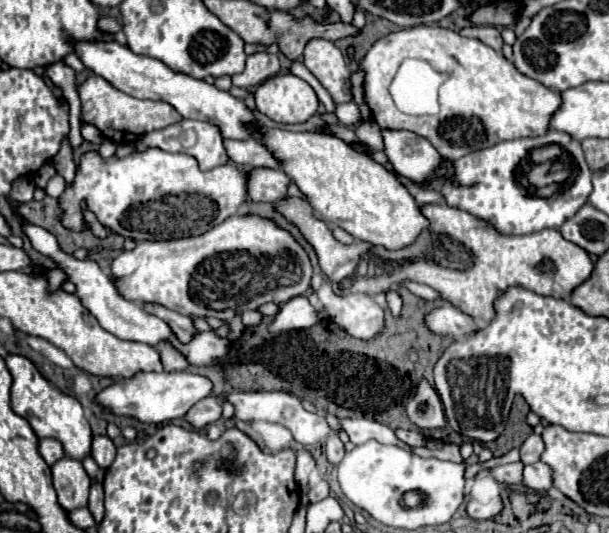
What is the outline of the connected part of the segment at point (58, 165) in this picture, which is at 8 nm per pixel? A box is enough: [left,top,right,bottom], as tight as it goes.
[54,136,76,182]

